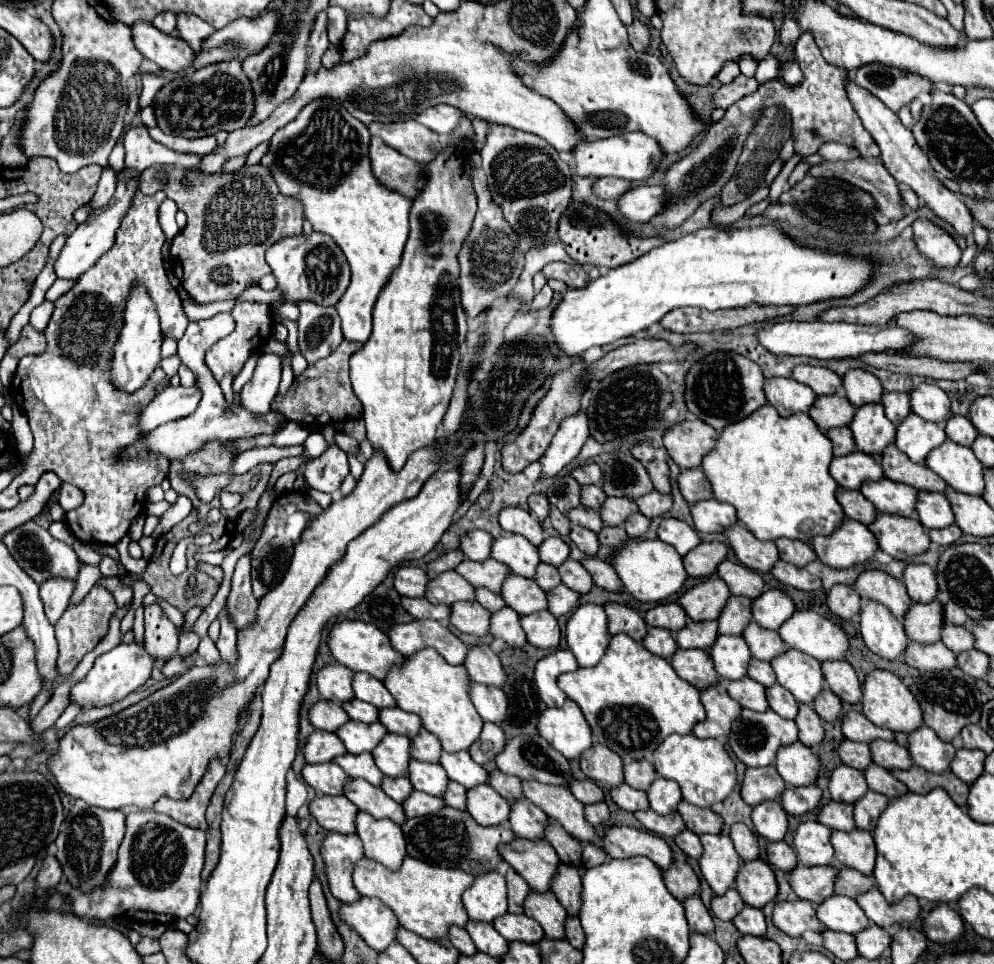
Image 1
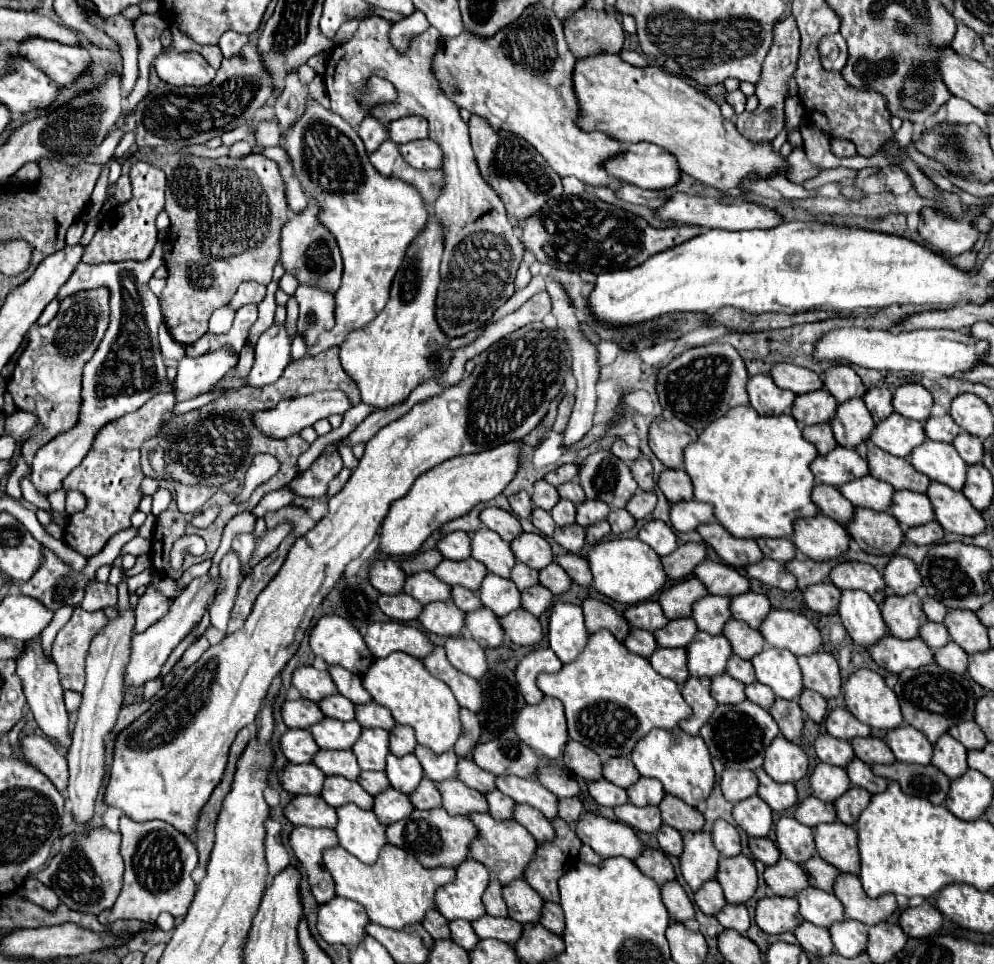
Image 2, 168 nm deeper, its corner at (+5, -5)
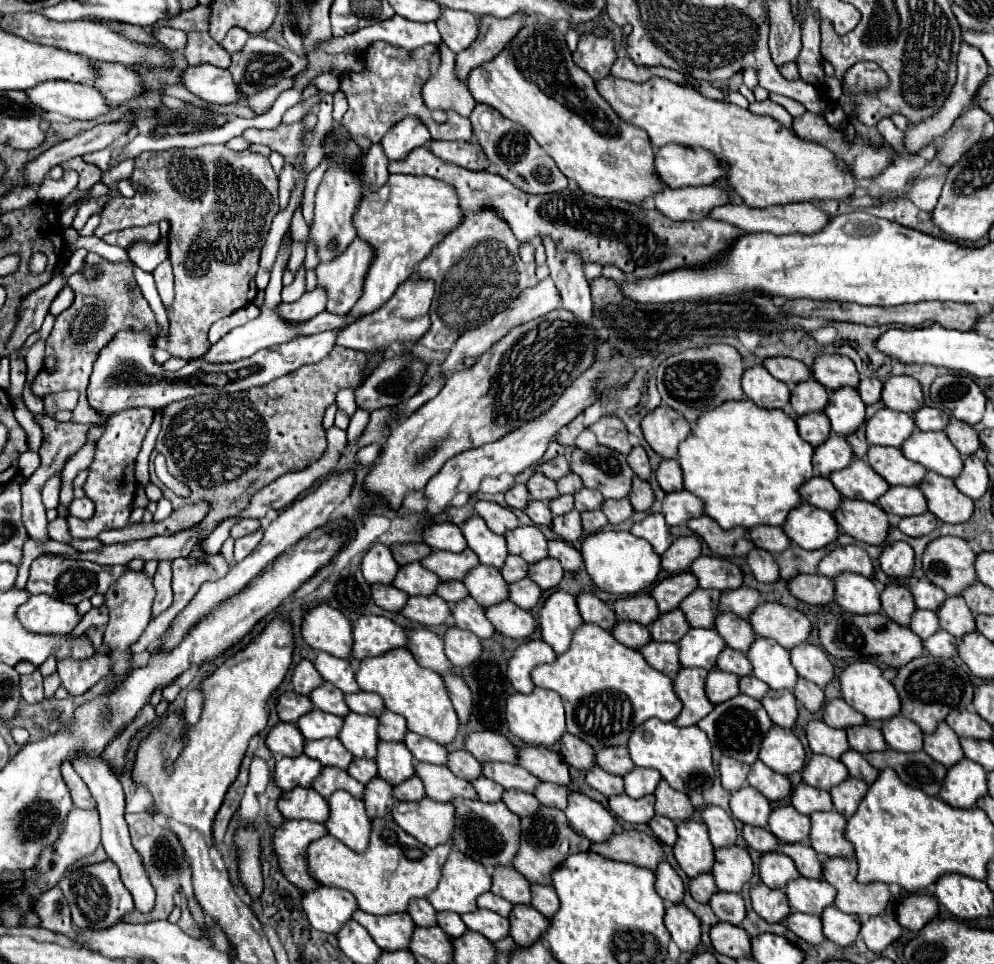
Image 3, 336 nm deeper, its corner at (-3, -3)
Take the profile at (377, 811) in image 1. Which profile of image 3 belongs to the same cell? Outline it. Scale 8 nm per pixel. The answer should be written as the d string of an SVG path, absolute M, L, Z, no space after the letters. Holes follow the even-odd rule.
M324 767L320 771L320 775L314 779L312 789L316 789L324 799L328 799L338 789L344 789L344 791L348 791L360 799L364 785L358 783L356 779L352 779L346 771L338 769L338 767Z

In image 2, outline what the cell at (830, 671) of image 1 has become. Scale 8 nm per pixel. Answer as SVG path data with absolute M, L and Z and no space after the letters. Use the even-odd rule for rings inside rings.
M818 651L812 655L798 657L798 663L804 673L804 687L818 691L826 699L834 699L842 693L842 679L836 659L826 653Z

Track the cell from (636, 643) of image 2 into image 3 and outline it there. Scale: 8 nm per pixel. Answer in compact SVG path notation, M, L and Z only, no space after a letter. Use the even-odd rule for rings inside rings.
M618 621L616 627L612 627L610 633L614 635L614 639L618 643L628 645L632 649L640 649L642 645L646 645L650 641L648 629L640 623L632 623L632 621Z

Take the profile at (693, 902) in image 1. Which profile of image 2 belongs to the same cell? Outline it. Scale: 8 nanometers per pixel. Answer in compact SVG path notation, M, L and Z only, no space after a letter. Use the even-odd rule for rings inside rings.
M670 881L662 887L662 899L664 899L664 905L668 907L670 919L674 923L686 923L696 917L694 905L688 899L688 895L684 893L684 889L678 885L678 881Z

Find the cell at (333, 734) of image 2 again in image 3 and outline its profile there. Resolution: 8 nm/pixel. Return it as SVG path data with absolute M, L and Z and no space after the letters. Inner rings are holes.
M312 709L308 715L302 715L296 721L296 727L304 735L304 739L324 739L324 737L336 737L342 729L342 719L330 713L324 713L320 709Z

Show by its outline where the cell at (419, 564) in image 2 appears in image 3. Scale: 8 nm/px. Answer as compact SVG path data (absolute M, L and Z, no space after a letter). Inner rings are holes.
M402 543L402 545L392 545L390 547L394 559L398 565L406 565L412 561L422 561L426 555L432 553L432 549L426 543Z

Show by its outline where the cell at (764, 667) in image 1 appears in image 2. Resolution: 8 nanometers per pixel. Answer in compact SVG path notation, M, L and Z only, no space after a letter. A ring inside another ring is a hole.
M732 655L730 661L728 661L728 675L732 675L734 679L738 679L738 681L742 681L746 685L756 683L756 673L752 669L752 663L744 661L744 659L736 657L736 655Z

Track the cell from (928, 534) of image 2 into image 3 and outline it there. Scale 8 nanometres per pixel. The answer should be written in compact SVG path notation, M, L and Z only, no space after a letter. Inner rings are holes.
M922 513L918 517L904 517L898 523L898 529L910 537L920 537L920 535L928 535L930 531L934 531L938 525L936 517L932 513Z

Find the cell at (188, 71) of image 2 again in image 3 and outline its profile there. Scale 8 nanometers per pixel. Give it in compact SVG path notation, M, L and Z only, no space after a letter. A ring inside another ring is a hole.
M212 65L188 67L182 77L182 85L210 103L238 103L242 99L232 73Z

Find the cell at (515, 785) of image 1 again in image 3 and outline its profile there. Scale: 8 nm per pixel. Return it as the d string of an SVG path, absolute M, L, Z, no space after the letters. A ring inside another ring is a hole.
M452 751L448 755L448 763L446 767L456 775L456 777L462 777L466 781L470 779L476 779L482 775L482 765L480 761L476 761L468 751Z

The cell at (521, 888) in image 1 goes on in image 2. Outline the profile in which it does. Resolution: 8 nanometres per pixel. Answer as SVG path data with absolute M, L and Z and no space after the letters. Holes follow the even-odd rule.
M492 881L484 893L484 907L488 911L488 915L492 917L508 917L508 909L504 905L504 897L502 897L502 885L500 881Z

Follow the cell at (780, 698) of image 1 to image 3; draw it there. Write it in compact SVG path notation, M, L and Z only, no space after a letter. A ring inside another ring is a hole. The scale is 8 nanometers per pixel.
M750 675L750 677L740 677L740 693L750 695L750 697L754 697L754 699L762 699L762 697L766 695L766 691L768 691L768 687L764 685L764 681L756 679L754 675Z

